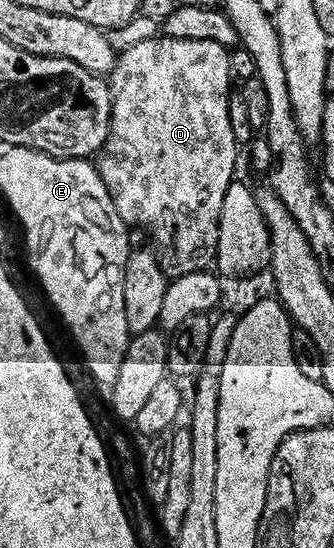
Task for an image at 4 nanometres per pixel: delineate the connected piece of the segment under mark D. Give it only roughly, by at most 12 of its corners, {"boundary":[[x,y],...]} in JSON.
{"boundary":[[119,53],[98,167],[169,277],[213,267],[232,60]]}

